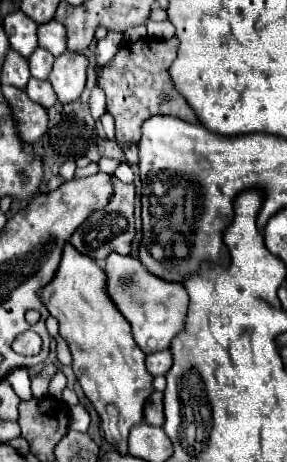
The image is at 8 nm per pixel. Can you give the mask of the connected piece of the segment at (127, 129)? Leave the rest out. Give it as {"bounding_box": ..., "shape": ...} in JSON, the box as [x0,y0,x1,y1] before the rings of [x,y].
{"bounding_box":[97,37,199,149],"shape":[[[177,37],[171,39],[141,39],[135,43],[125,43],[121,51],[101,67],[97,85],[105,91],[107,113],[115,119],[117,143],[121,149],[137,145],[141,141],[141,125],[153,115],[171,115],[189,123],[199,123],[197,113],[185,101],[185,97],[175,89],[169,67],[177,57]]]}

